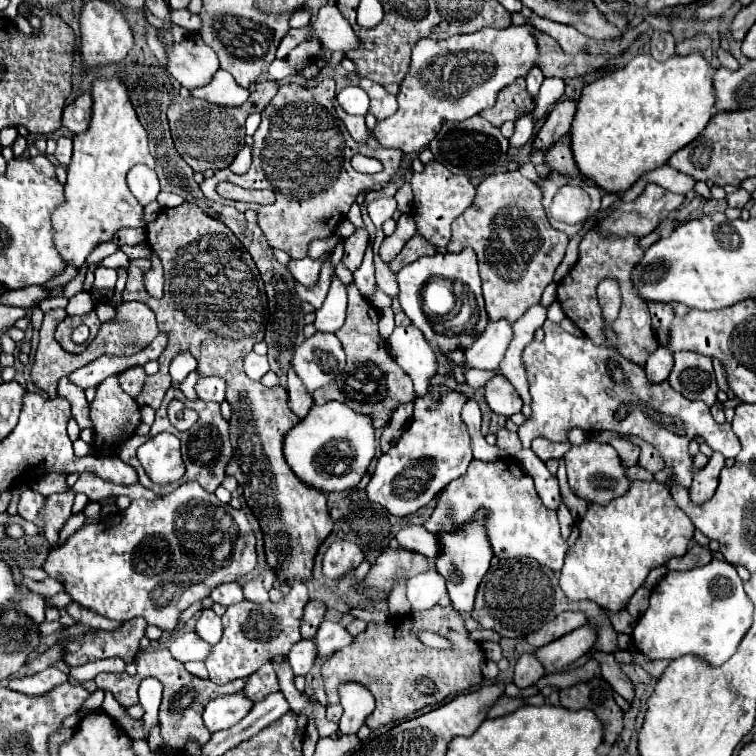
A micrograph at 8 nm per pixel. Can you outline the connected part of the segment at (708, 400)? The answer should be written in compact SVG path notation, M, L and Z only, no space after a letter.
M690 351L674 353L674 369L668 383L690 401L704 401L706 405L716 403L718 387L710 357Z

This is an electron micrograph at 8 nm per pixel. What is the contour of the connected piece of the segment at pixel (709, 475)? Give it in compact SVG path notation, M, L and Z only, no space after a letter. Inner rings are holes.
M712 453L708 465L694 475L694 481L690 487L690 499L694 503L704 503L714 495L718 487L718 475L724 469L724 461L726 457L722 453Z

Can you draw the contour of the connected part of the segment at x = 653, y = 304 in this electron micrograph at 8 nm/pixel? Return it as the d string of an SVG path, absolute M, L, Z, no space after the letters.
M648 301L648 311L652 315L652 327L654 333L660 341L660 345L664 345L664 341L668 339L668 329L674 321L674 309L670 303L660 303L660 301Z

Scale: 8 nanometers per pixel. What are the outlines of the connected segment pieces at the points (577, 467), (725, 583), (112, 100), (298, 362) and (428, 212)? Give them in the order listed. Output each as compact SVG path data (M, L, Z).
M582 443L572 445L570 451L564 455L566 469L568 469L568 483L570 489L578 497L586 497L592 503L608 503L612 497L618 497L628 489L630 481L624 477L624 467L620 463L620 457L612 445L602 443Z
M714 557L704 567L694 567L690 571L670 571L652 591L650 607L638 617L638 625L632 633L634 647L650 659L678 659L682 655L694 653L704 657L712 665L722 665L732 657L742 637L752 625L752 603L748 601L742 579L738 577L734 565L722 557Z
M96 77L92 83L92 121L88 131L74 135L74 157L68 165L68 181L64 187L64 197L66 203L60 205L54 215L54 243L60 249L60 255L66 259L68 265L80 267L86 257L94 251L96 245L104 241L112 241L112 237L124 229L124 227L144 227L143 213L144 208L132 195L128 185L126 185L126 173L138 165L144 163L150 169L156 169L156 159L150 153L148 147L148 133L144 125L140 123L134 105L128 97L128 87L120 77Z
M316 333L296 349L292 367L306 391L314 395L316 389L326 387L336 379L334 371L344 371L346 355L338 337L332 333Z
M430 163L426 165L424 173L414 173L412 175L412 191L414 191L414 201L412 201L412 217L418 225L418 233L424 235L428 241L432 241L436 247L446 247L450 241L450 225L452 221L462 215L472 199L474 199L474 185L462 177L462 175L452 175L444 165L440 163Z

